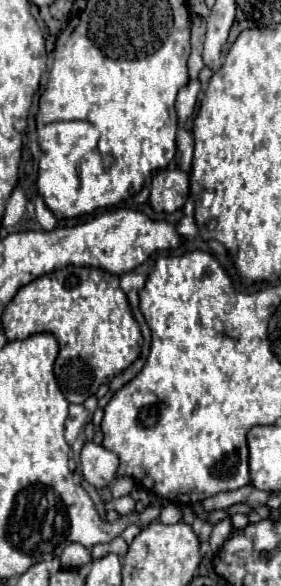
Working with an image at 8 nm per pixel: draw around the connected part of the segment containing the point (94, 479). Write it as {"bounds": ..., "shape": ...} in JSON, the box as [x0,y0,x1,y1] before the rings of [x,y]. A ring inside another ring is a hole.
{"bounds":[81,441,119,489],"shape":[[[87,441],[81,449],[81,471],[83,477],[97,489],[109,487],[115,479],[119,467],[119,457],[113,451],[107,451],[95,441]]]}

